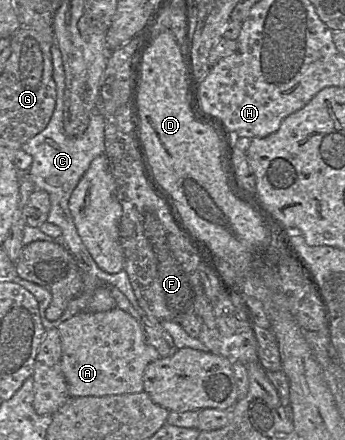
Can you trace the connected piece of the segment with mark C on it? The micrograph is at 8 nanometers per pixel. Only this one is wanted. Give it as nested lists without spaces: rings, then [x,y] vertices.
[[[55,38],[51,48],[51,57],[53,64],[53,79],[56,83],[57,91],[56,105],[52,117],[45,129],[30,138],[21,146],[21,149],[33,158],[32,165],[27,172],[28,178],[34,182],[36,189],[46,191],[49,194],[51,209],[47,222],[55,224],[62,229],[61,244],[64,245],[74,257],[77,266],[82,273],[98,278],[105,286],[113,286],[119,289],[128,298],[138,313],[144,314],[138,305],[128,274],[124,270],[116,274],[109,274],[98,267],[83,244],[69,210],[69,198],[73,190],[88,170],[91,162],[105,152],[105,119],[100,113],[94,113],[90,118],[87,129],[80,137],[69,137],[66,135],[63,126],[65,70],[62,54],[55,44]]]

